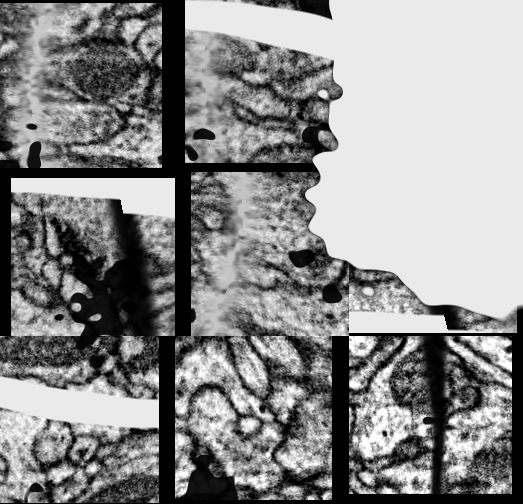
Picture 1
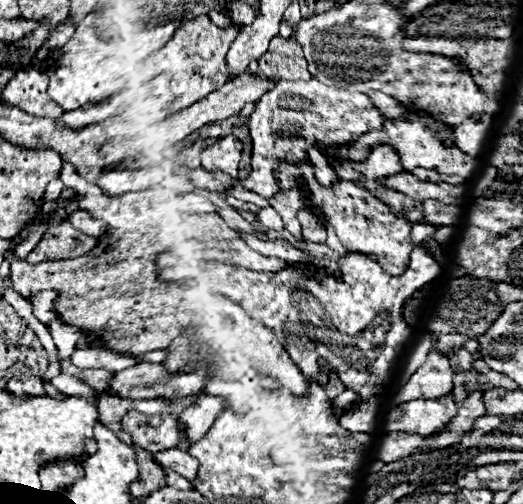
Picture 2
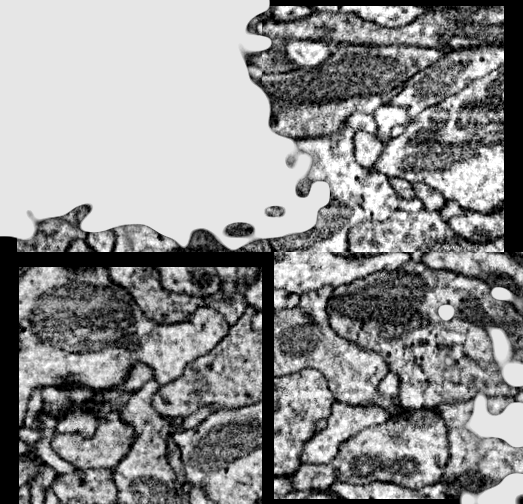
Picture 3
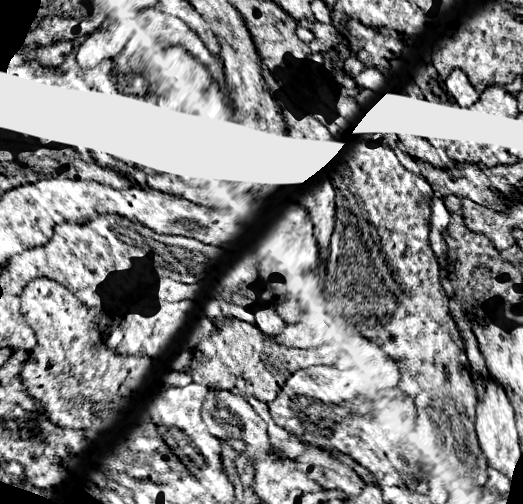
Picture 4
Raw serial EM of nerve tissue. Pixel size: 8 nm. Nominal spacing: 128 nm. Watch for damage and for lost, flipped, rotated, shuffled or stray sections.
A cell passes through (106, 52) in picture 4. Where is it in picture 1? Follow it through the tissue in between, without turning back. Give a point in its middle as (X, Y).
(10, 432)

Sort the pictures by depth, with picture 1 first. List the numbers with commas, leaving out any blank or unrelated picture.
1, 2, 3, 4

